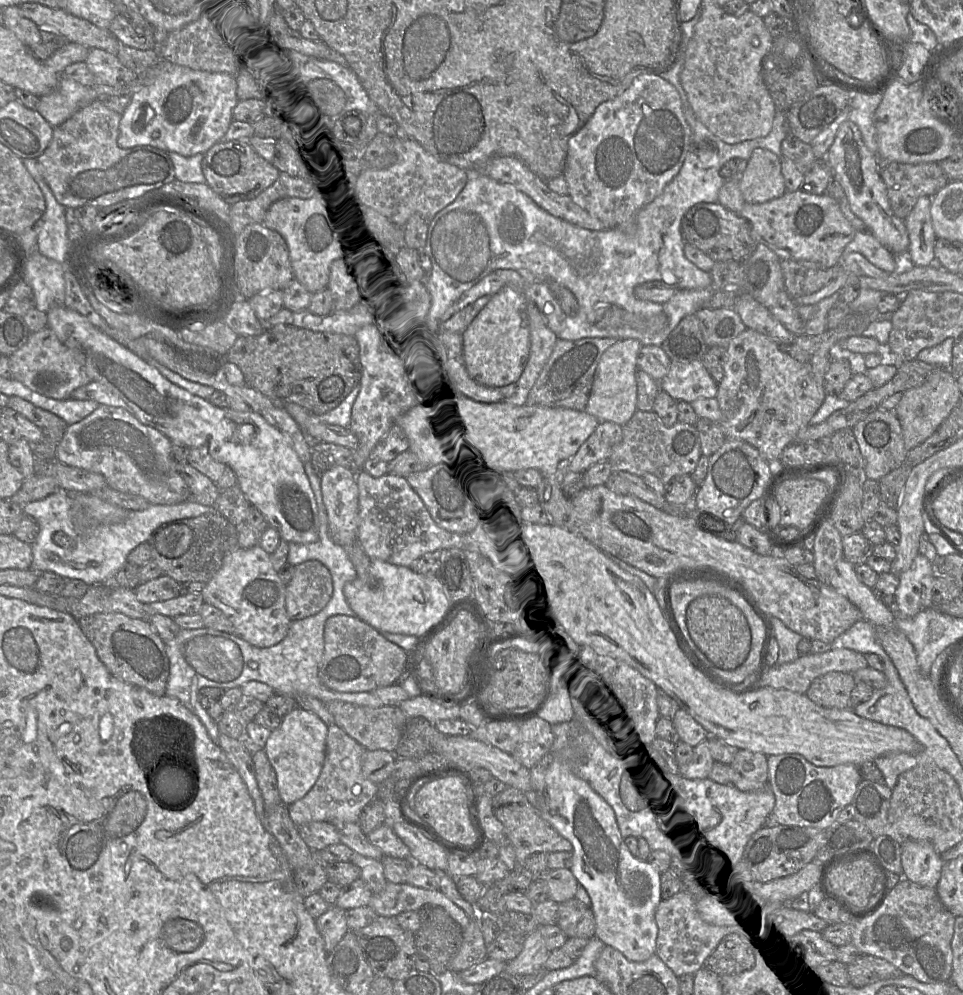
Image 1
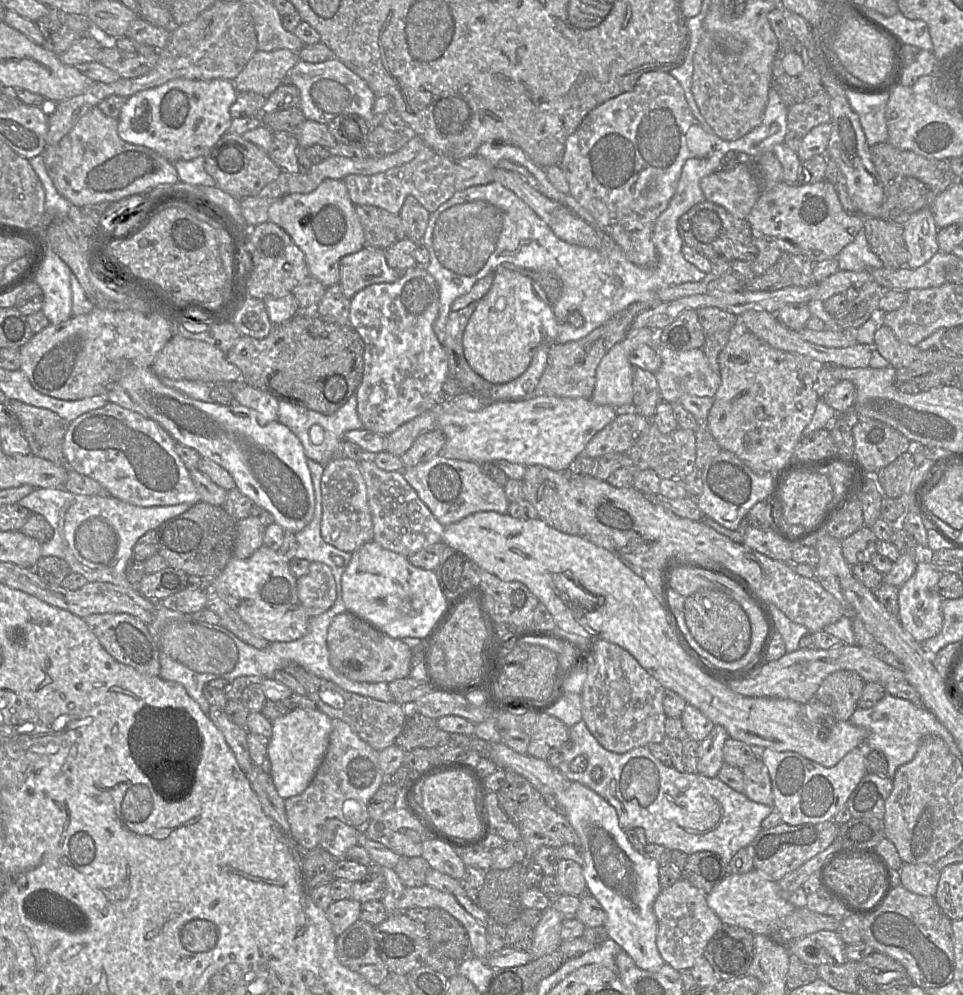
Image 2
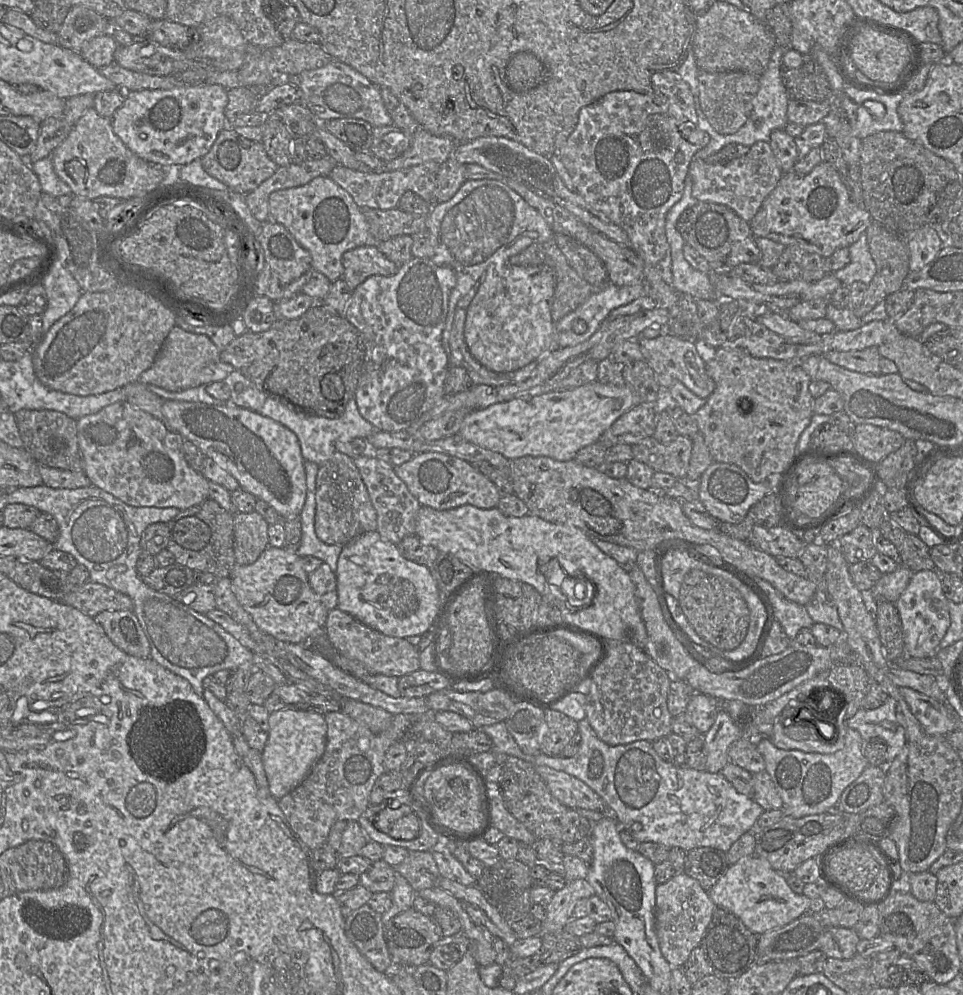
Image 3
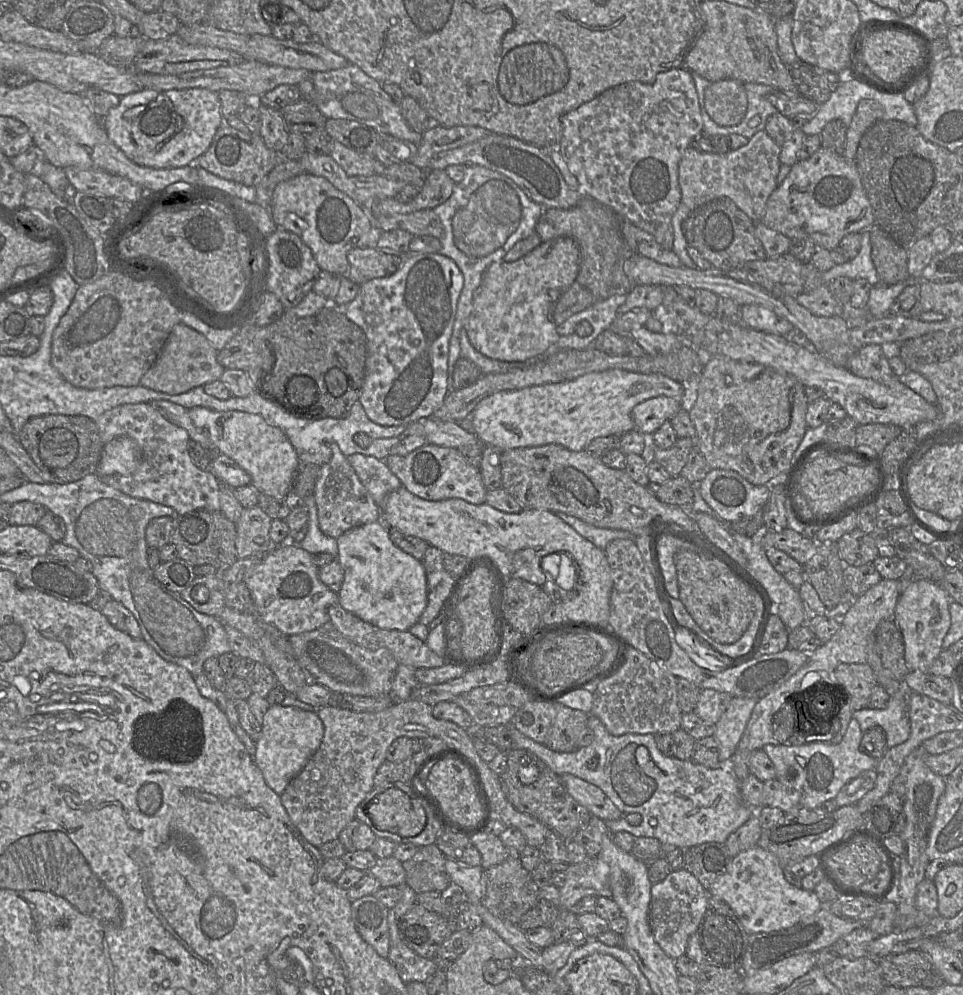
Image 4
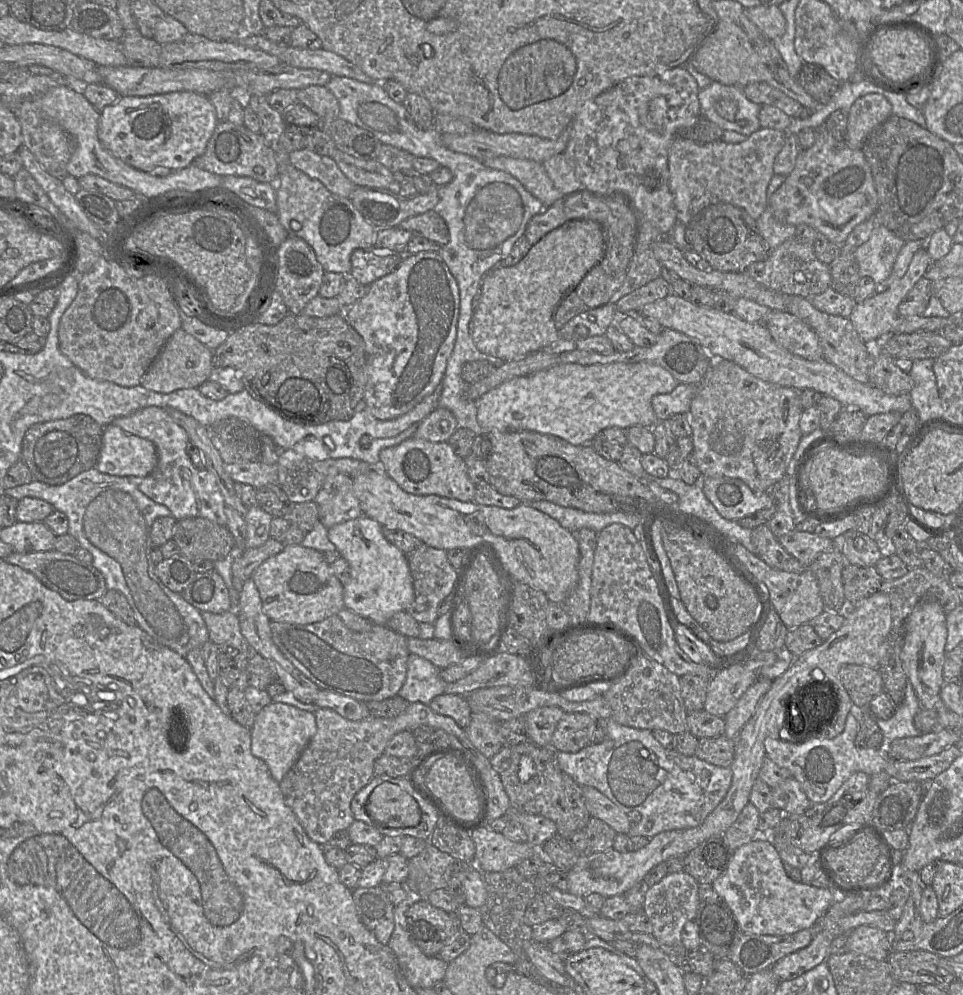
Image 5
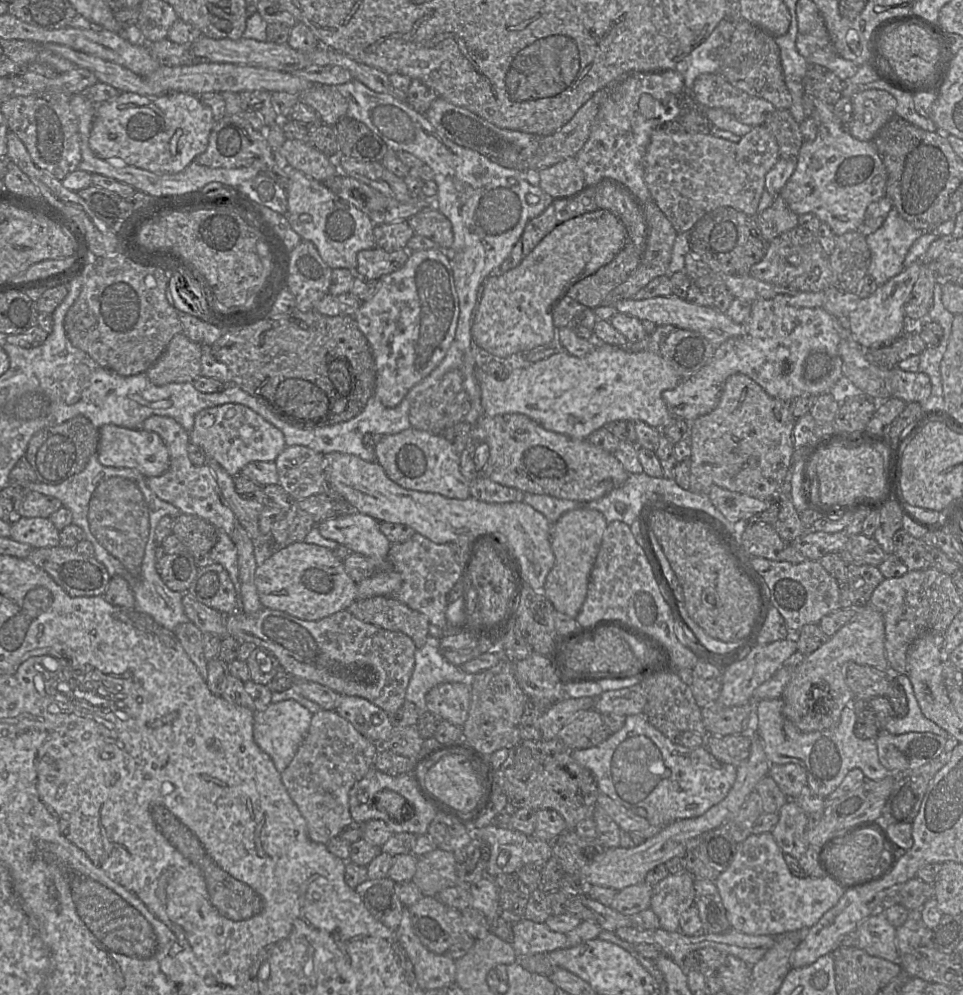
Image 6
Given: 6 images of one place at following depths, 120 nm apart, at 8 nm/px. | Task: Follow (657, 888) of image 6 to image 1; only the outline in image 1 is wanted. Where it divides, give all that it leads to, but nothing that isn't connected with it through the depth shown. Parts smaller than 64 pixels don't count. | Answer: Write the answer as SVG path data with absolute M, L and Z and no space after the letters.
M681 890L669 899L662 900L656 911L655 920L658 927L656 939L657 956L673 973L680 977L694 975L704 967L706 959L716 949L720 941L729 934L742 935L749 939L761 935L761 929L776 912L760 907L749 919L733 926L718 926L704 922L696 910L697 900L685 890Z

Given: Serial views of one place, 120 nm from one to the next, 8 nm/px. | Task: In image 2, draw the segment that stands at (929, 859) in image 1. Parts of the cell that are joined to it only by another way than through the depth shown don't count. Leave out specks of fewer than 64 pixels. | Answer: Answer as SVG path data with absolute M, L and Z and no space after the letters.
M903 862L899 874L901 885L908 891L934 897L940 878L940 871L934 865Z

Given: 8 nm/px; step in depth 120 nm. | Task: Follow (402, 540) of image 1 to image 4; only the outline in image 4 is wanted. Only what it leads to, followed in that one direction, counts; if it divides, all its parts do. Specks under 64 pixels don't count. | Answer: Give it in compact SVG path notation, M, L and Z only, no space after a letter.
M360 453L351 454L347 459L381 510L386 496L401 487L402 483L384 460Z

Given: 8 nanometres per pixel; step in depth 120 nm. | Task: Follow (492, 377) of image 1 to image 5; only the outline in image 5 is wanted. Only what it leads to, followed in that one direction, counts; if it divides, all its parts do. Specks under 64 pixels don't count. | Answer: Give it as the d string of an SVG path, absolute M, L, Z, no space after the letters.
M571 220L542 237L516 265L493 268L483 277L480 290L473 298L470 335L475 347L483 354L507 362L522 359L557 342L560 336L554 322L558 306L604 254L605 238L601 225L593 220Z

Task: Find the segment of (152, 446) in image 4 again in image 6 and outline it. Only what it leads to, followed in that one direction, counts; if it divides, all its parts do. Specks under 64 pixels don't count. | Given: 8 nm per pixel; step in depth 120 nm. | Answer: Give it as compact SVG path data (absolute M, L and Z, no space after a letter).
M152 415L147 418L141 428L157 433L168 448L170 455L170 466L168 470L160 476L146 479L148 488L161 500L177 507L182 514L198 516L216 529L222 529L229 537L238 521L230 509L227 501L222 495L212 470L207 464L195 466L189 459L188 445L190 443L190 433L181 424L168 416Z

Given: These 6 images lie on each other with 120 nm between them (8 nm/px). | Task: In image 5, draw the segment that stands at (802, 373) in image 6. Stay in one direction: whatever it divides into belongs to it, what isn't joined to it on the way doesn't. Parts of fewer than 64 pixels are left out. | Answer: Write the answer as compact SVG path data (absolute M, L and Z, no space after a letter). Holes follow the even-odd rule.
M771 310L764 324L774 341L789 352L807 360L824 359L817 335L798 317ZM678 383L670 393L655 395L651 405L658 421L675 414L688 414L696 390L697 385Z

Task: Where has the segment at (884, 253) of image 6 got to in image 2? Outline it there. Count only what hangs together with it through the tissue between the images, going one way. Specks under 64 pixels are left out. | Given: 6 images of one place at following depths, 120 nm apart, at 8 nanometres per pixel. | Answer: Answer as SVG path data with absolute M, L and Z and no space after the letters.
M864 228L857 234L854 241L838 254L837 259L838 268L841 271L862 272L883 268L882 261L870 248Z

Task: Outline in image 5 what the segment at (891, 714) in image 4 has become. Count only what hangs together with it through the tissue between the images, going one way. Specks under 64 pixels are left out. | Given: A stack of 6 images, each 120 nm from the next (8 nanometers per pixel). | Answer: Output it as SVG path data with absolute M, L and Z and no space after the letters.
M909 681L906 683L905 698L896 707L893 716L884 720L876 717L876 723L881 729L885 746L895 739L916 737L922 733L914 725L914 717L920 710L921 705L916 697L915 691Z

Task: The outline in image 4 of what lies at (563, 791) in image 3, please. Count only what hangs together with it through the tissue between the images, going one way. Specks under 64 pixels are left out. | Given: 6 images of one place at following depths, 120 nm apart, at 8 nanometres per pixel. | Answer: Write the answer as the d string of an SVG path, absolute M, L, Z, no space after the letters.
M572 774L559 776L567 792L593 816L603 821L626 817L599 787Z

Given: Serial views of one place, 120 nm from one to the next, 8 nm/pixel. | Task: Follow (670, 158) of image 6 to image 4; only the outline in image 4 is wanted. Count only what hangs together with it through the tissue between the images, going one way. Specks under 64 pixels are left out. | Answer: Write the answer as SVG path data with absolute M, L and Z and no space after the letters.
M765 130L754 134L748 143L724 154L703 153L689 146L678 165L678 182L681 202L689 209L715 198L732 200L753 222L760 222L766 202L778 186L781 146L777 145Z

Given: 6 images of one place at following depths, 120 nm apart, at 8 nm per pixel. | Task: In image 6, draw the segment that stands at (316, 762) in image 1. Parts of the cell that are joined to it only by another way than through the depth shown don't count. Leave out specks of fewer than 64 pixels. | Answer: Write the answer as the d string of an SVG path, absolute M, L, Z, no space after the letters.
M289 699L270 703L263 711L254 715L253 737L256 744L273 760L282 773L294 758L299 746L307 736L313 714L297 701Z

